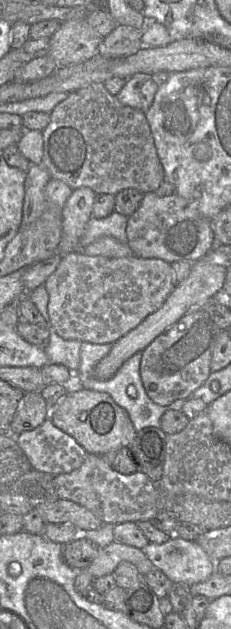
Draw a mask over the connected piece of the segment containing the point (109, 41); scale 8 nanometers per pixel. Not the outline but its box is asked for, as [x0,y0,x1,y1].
[98,25,143,59]

